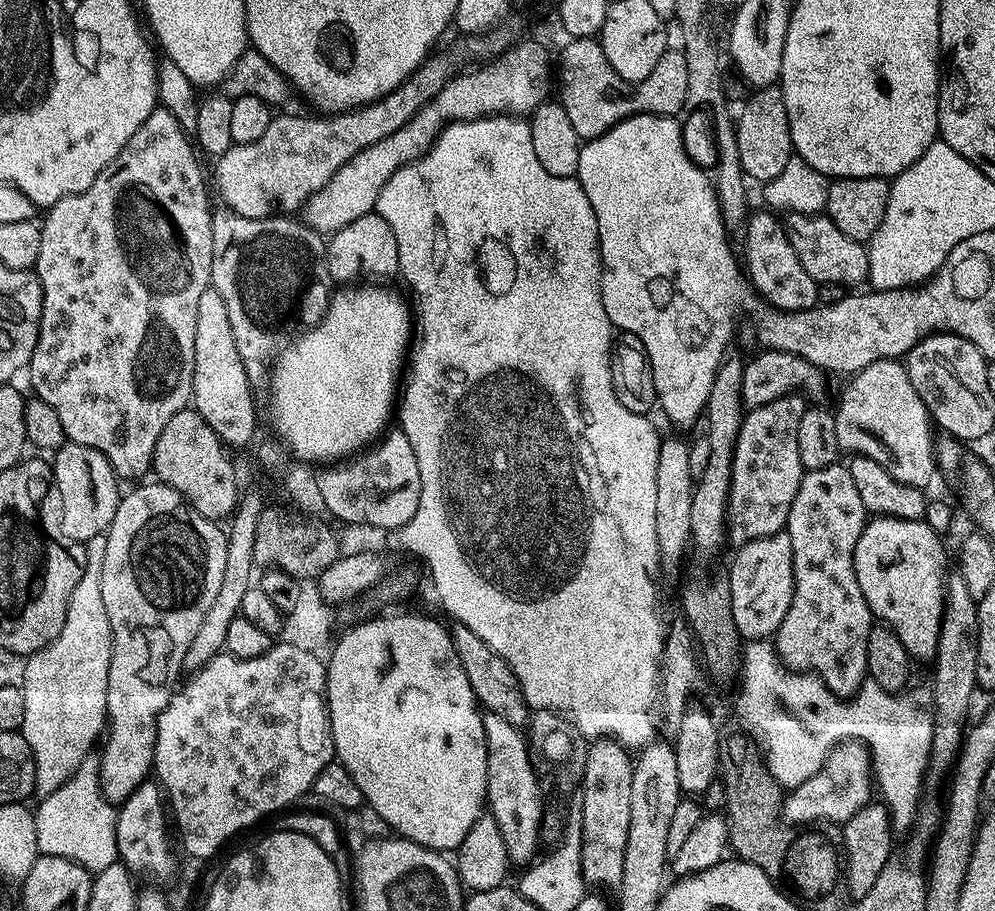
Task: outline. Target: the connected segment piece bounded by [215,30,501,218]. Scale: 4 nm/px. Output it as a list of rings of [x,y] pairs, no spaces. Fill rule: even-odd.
[[[492,30],[478,36],[461,35],[460,41],[449,52],[444,52],[441,56],[429,55],[410,79],[402,82],[393,92],[386,94],[381,100],[375,100],[372,104],[363,104],[355,110],[338,112],[329,116],[324,114],[312,114],[316,116],[273,115],[271,122],[266,126],[266,134],[262,134],[258,142],[233,144],[230,150],[226,150],[226,154],[222,154],[215,161],[216,192],[220,195],[219,203],[230,209],[231,212],[237,212],[242,218],[266,218],[277,214],[295,213],[292,212],[295,208],[296,211],[303,209],[304,203],[314,194],[318,194],[318,190],[322,190],[322,186],[326,186],[326,182],[330,182],[330,178],[334,178],[334,174],[338,174],[338,170],[342,170],[342,166],[346,166],[346,162],[350,162],[354,154],[366,150],[366,146],[374,146],[374,142],[382,142],[382,138],[394,134],[394,130],[400,130],[402,126],[408,124],[410,118],[422,106],[426,106],[435,98],[445,82],[452,79],[457,71],[456,64],[472,66],[477,62],[491,61],[501,51],[498,33],[499,31]]]

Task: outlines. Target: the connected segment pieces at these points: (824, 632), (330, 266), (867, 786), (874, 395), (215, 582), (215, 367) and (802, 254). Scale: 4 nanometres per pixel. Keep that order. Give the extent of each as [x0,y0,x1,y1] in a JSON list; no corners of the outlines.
[[774,463,874,698],[324,212,399,284],[782,740,873,826],[832,359,938,489],[98,482,228,802],[191,287,256,448],[783,213,868,290]]

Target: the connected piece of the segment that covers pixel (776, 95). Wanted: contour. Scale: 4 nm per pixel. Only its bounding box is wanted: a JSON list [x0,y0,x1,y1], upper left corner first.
[734,87,794,182]

